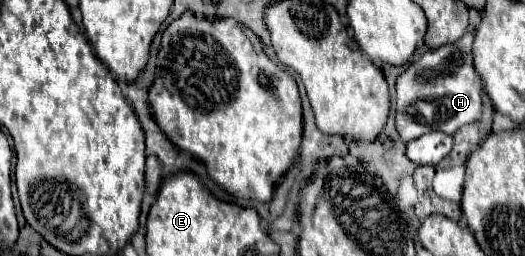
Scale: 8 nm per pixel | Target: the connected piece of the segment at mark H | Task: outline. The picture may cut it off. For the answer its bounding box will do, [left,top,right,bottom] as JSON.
[396,28,484,142]

